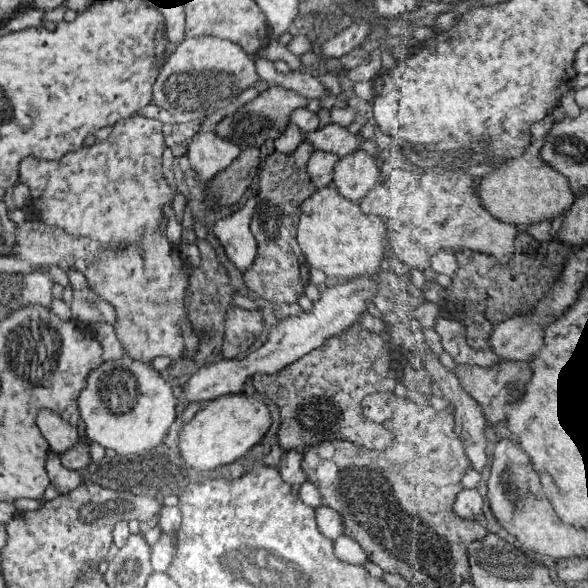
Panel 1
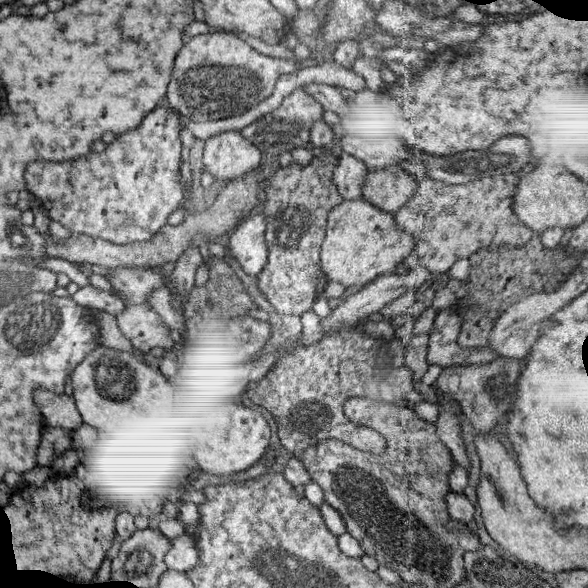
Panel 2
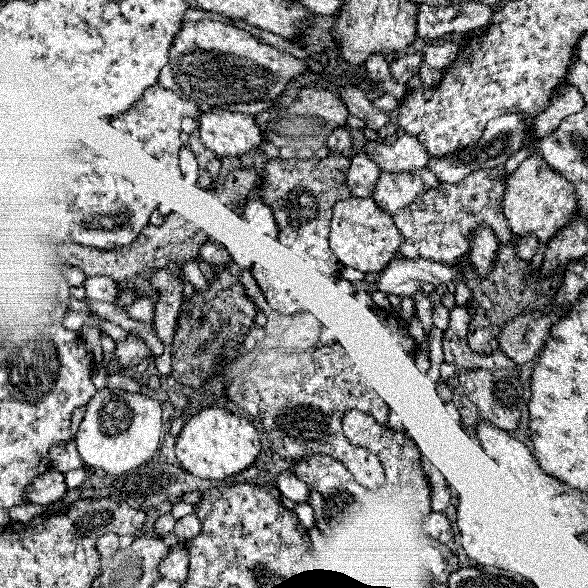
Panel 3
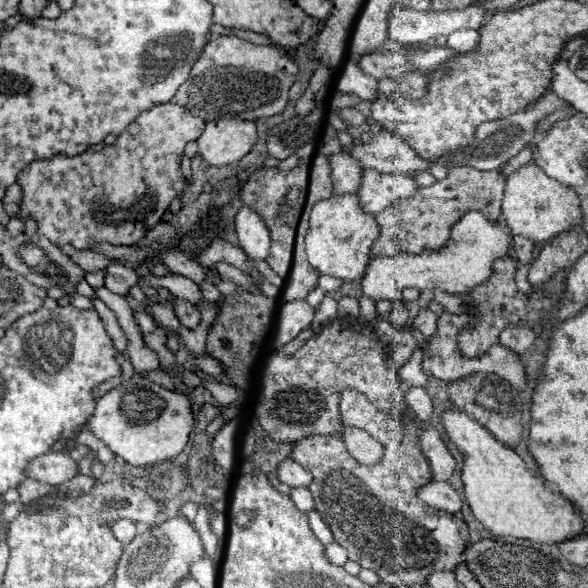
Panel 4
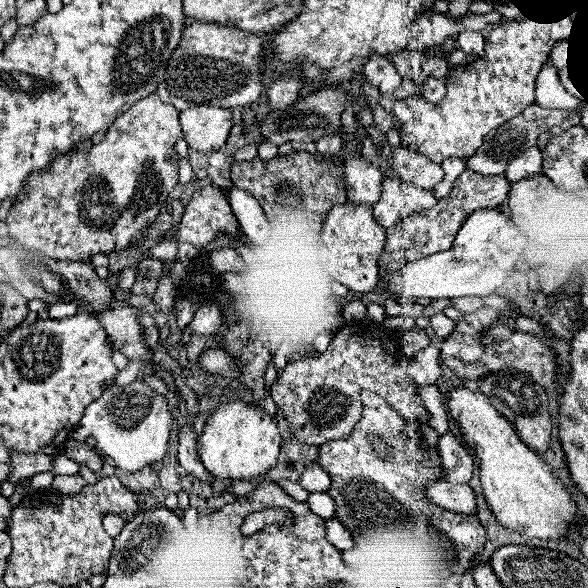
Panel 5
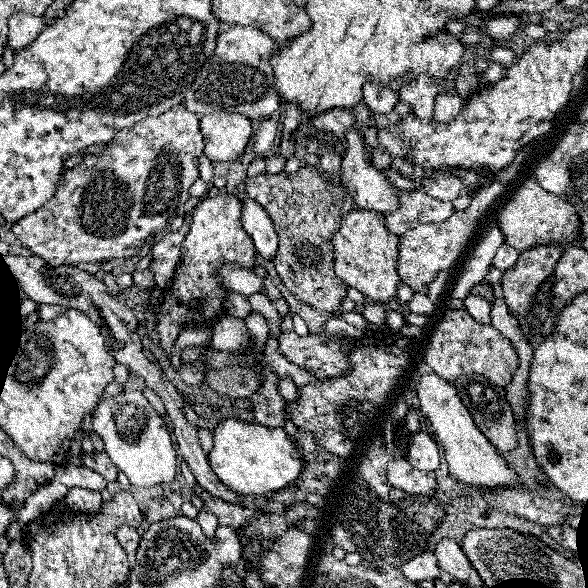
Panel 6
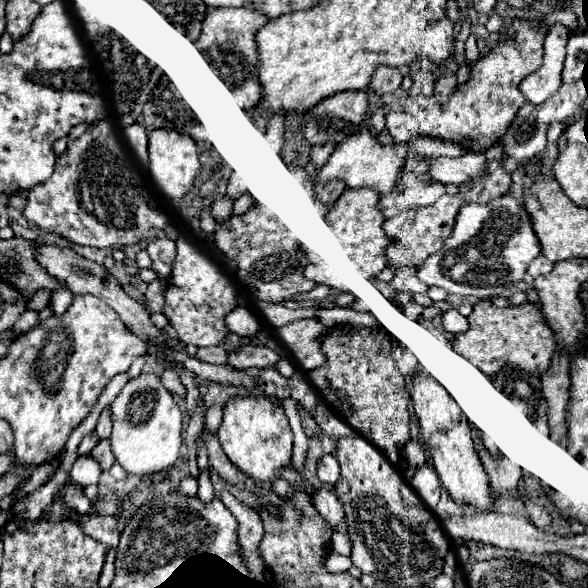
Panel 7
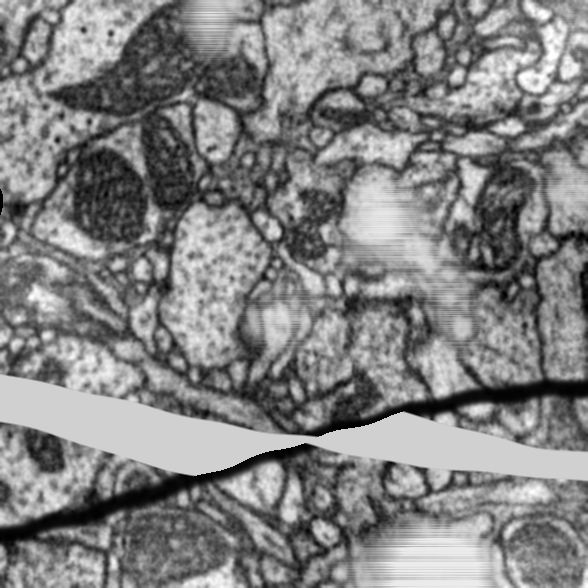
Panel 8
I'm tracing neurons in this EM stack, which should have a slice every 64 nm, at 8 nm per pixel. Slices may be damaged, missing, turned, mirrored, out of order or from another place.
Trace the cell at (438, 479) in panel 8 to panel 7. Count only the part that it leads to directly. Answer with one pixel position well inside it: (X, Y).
(425, 485)

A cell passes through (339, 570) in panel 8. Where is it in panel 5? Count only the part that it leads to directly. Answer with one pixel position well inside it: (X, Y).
(341, 538)

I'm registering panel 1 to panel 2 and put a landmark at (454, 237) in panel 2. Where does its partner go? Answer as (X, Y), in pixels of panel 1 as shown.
(429, 234)

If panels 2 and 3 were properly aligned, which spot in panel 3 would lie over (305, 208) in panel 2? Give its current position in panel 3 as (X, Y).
(312, 198)

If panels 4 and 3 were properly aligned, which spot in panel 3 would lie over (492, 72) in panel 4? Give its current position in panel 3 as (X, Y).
(505, 63)

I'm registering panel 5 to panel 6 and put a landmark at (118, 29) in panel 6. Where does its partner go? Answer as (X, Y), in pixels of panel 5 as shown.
(110, 16)

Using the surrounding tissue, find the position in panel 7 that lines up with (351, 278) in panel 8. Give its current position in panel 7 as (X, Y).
(329, 314)

